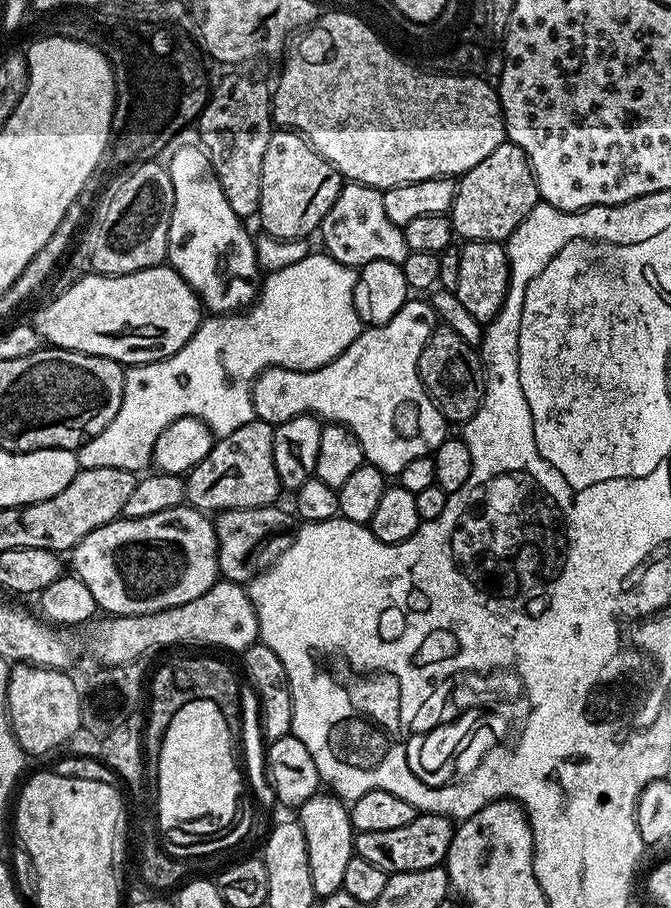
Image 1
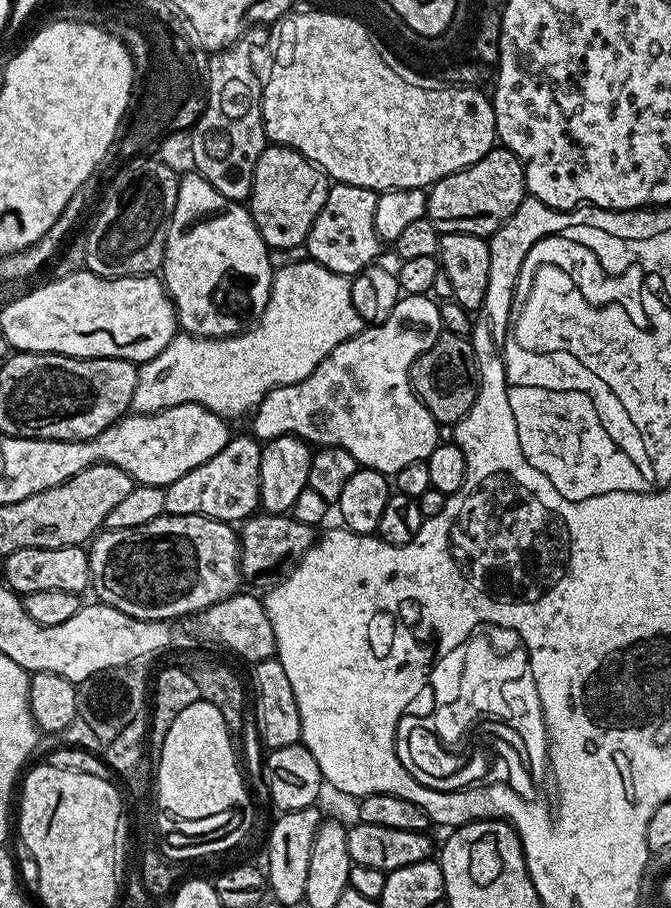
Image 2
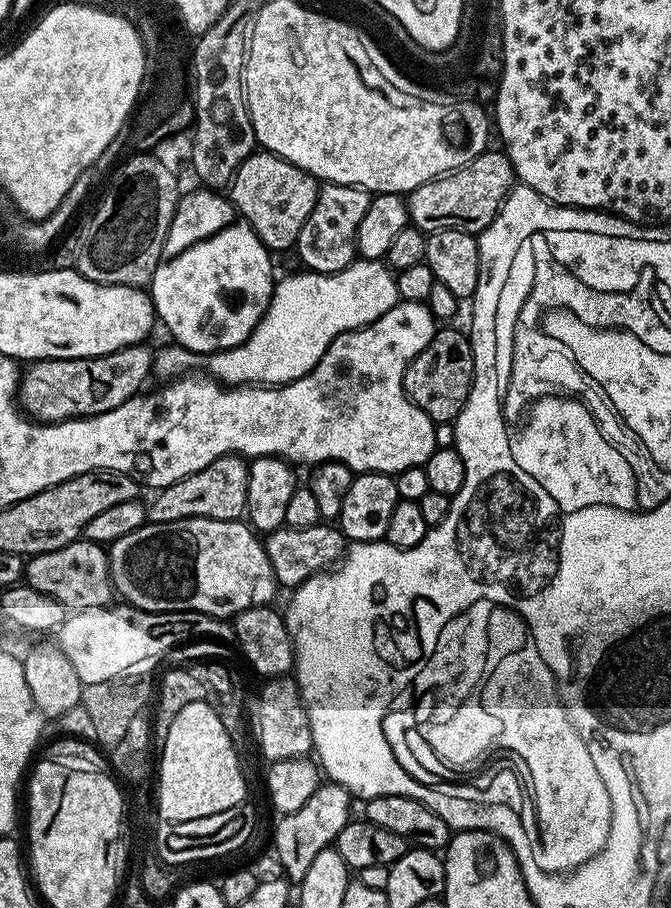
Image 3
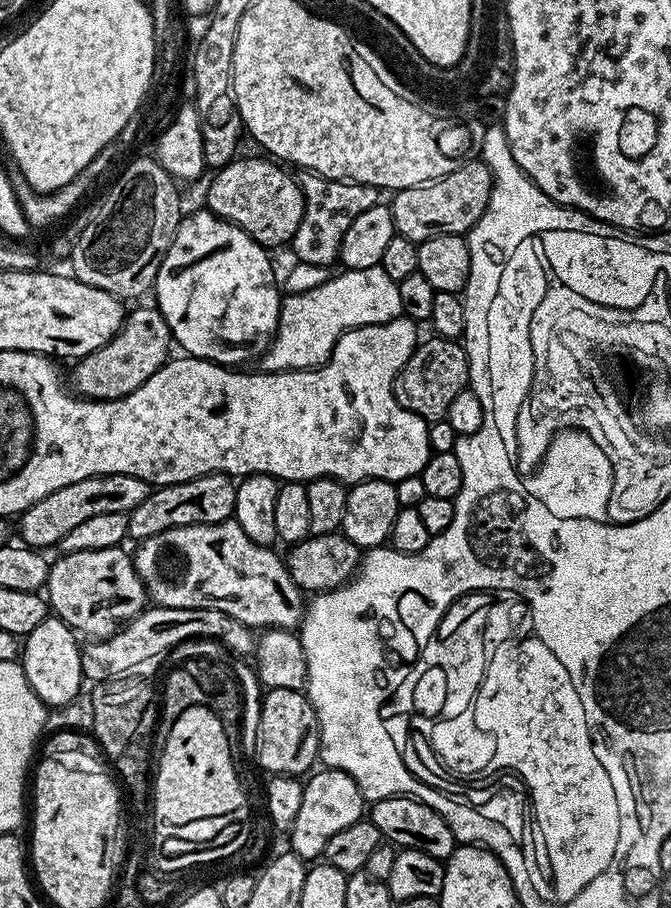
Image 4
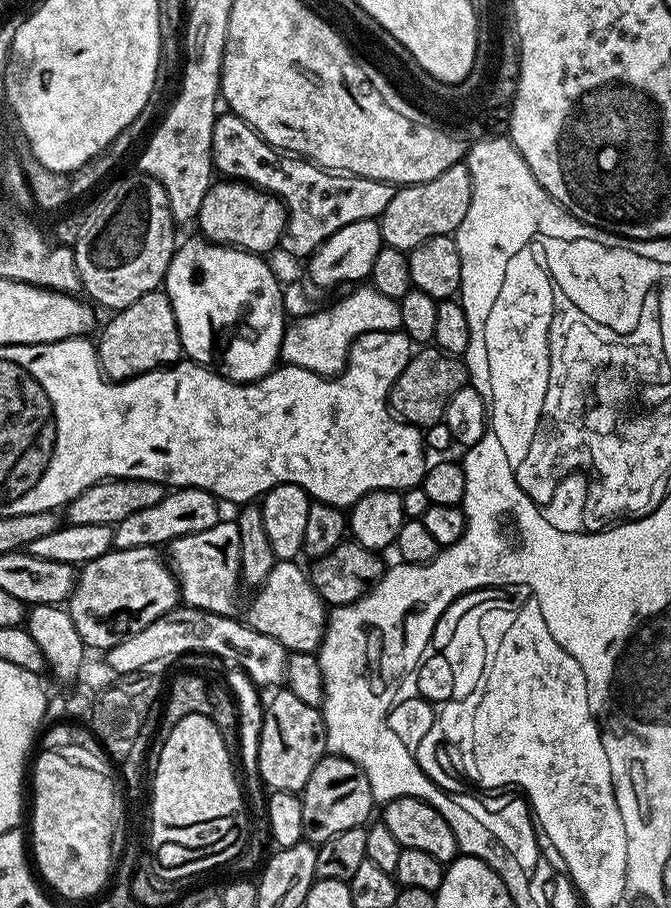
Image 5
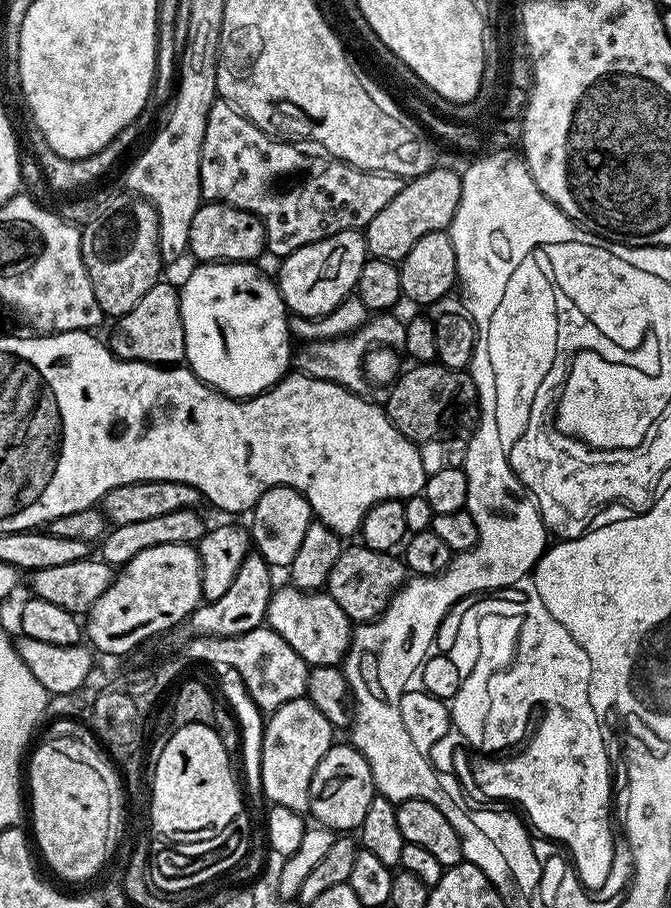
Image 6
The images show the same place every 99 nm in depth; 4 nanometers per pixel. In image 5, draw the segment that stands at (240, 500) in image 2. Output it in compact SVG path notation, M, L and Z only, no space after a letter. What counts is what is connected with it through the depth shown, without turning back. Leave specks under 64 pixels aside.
M178 488L169 491L154 506L122 518L112 529L112 542L116 548L156 548L168 546L172 540L182 535L192 535L198 531L214 527L222 520L221 505L217 497L201 488Z

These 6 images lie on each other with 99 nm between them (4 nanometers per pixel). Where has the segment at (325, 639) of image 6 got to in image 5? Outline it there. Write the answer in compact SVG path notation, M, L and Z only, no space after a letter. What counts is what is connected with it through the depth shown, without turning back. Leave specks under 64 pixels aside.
M277 560L272 565L270 574L259 585L260 593L248 608L246 622L254 630L277 640L289 653L315 653L324 640L326 605L314 590L309 573L298 565L296 560Z

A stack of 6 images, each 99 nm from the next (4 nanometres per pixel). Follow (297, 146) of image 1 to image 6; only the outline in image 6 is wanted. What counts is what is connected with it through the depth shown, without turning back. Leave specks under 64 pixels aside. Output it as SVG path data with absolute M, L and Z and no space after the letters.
M219 202L201 203L198 214L194 214L190 221L190 242L188 252L193 256L193 261L205 264L243 264L245 262L259 261L260 255L266 252L266 230L264 223L260 221L252 212L247 212L241 208L235 208L229 204Z

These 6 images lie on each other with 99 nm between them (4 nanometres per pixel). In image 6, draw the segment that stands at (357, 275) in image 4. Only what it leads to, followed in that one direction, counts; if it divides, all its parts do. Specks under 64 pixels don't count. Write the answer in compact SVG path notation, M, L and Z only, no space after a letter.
M376 314L361 325L355 332L345 336L337 336L333 339L310 340L303 345L304 348L295 353L294 364L303 375L313 376L316 380L334 382L343 388L349 388L357 394L367 393L370 381L364 370L364 361L375 348L394 348L397 350L404 347L405 321L399 320L396 314Z

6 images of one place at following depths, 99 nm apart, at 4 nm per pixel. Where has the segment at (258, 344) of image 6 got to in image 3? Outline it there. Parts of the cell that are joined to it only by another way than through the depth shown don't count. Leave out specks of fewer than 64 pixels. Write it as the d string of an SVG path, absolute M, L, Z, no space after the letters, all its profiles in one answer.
M241 216L232 226L220 226L214 232L216 238L208 240L198 248L186 250L181 254L180 260L170 259L166 266L156 268L150 285L152 304L156 308L159 323L168 327L169 334L176 339L173 341L179 347L186 348L193 354L211 354L244 344L246 338L250 338L250 334L258 326L272 300L273 257L264 243L256 237L256 231L247 227Z

